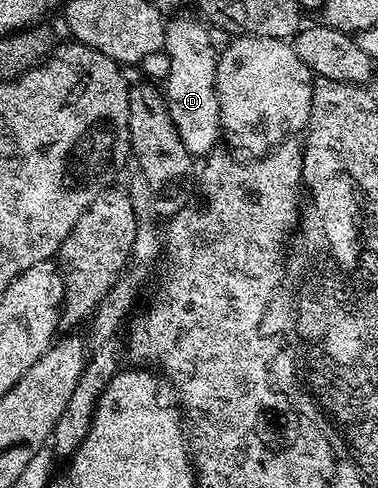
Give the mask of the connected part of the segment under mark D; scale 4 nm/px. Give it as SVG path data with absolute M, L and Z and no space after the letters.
M171 18L165 26L164 52L169 57L170 71L164 81L165 100L168 103L171 119L178 128L179 138L187 151L194 157L204 157L213 152L218 135L222 133L220 122L219 101L217 99L216 75L218 65L218 52L210 45L208 27L203 22L196 22L192 19Z

